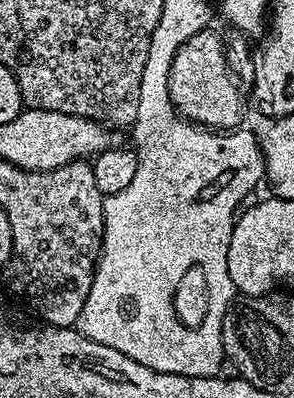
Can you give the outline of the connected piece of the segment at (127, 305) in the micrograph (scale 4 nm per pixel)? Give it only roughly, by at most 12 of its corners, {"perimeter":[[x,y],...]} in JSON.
{"perimeter":[[150,38],[128,189],[76,330],[218,375],[228,245],[266,162],[175,111]]}

